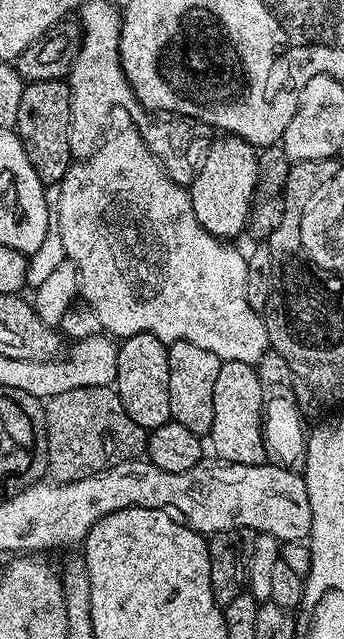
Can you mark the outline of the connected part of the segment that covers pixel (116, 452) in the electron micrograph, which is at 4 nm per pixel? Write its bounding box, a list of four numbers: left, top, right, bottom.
[45,384,148,483]

